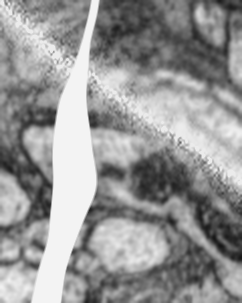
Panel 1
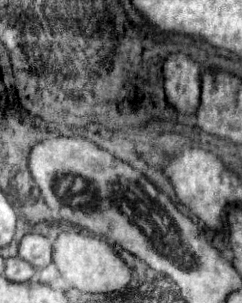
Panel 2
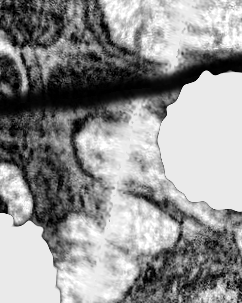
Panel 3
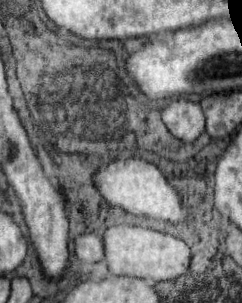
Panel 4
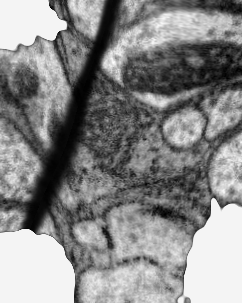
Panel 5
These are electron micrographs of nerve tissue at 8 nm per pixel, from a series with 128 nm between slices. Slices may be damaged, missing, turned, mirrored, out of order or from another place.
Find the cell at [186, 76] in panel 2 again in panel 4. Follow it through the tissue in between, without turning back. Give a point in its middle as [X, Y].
[185, 120]

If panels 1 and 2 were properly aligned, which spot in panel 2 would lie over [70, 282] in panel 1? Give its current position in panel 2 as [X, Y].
[26, 293]

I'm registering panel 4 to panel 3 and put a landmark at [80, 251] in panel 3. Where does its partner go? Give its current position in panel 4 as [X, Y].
[77, 269]

